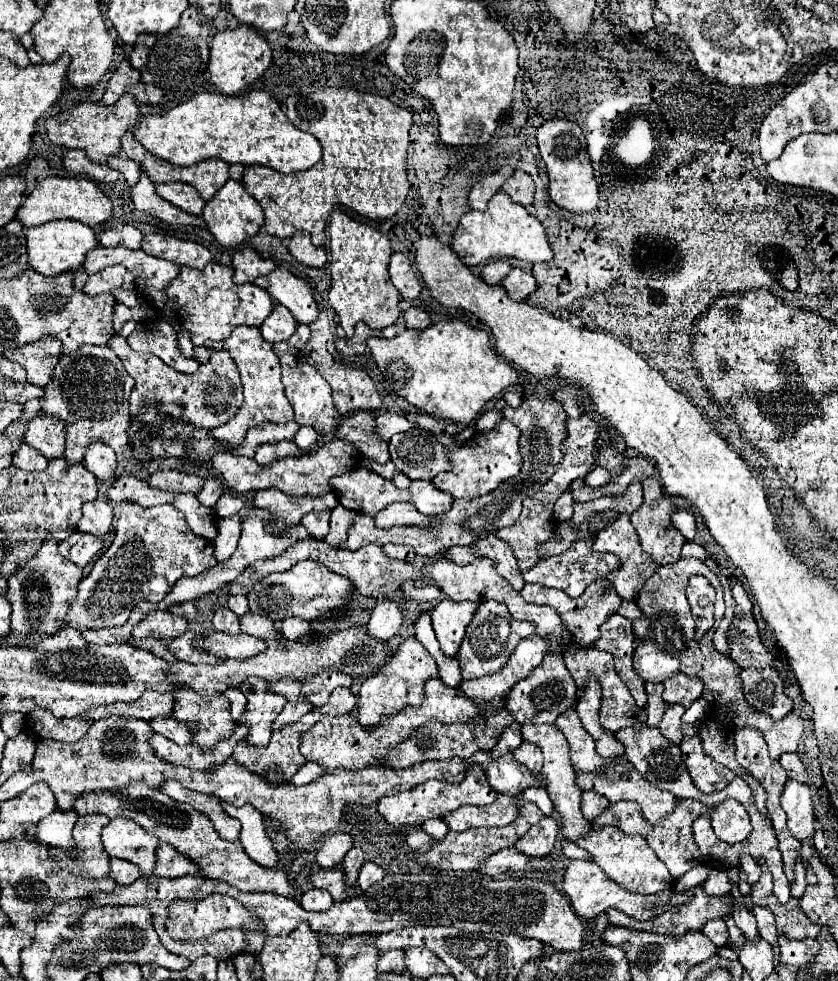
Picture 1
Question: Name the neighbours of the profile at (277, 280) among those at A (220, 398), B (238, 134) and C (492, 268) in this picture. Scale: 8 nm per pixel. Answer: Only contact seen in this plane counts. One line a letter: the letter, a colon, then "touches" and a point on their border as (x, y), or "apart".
A: apart
B: apart
C: apart

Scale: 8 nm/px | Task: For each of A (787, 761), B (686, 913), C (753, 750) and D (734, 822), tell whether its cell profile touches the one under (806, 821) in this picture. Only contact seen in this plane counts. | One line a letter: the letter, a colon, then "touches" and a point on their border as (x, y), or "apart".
A: touches (797, 781)
B: apart
C: touches (785, 814)
D: apart

